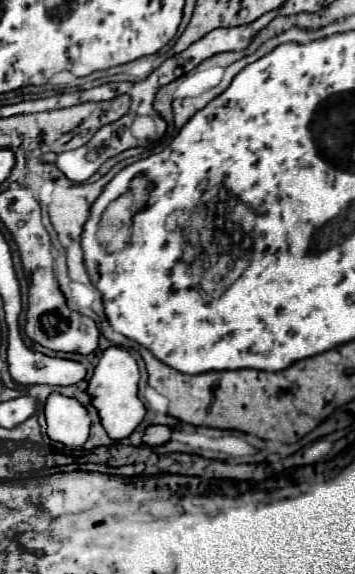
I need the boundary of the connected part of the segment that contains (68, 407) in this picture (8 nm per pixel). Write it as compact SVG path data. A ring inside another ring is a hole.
M51 394L45 404L45 418L47 418L49 438L69 448L79 448L79 436L89 436L88 413L73 398Z

